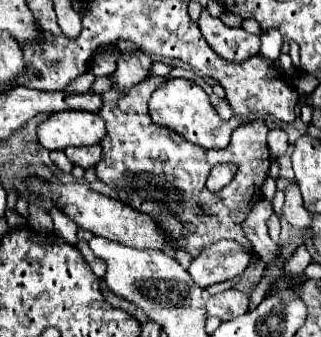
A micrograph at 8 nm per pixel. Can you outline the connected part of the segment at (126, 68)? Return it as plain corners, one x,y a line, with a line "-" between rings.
142,50
132,52
128,56
122,56
118,60
116,72
110,74
112,90
126,92
134,84
140,84
144,78
150,76
152,76
152,58
148,58
148,54
144,54

